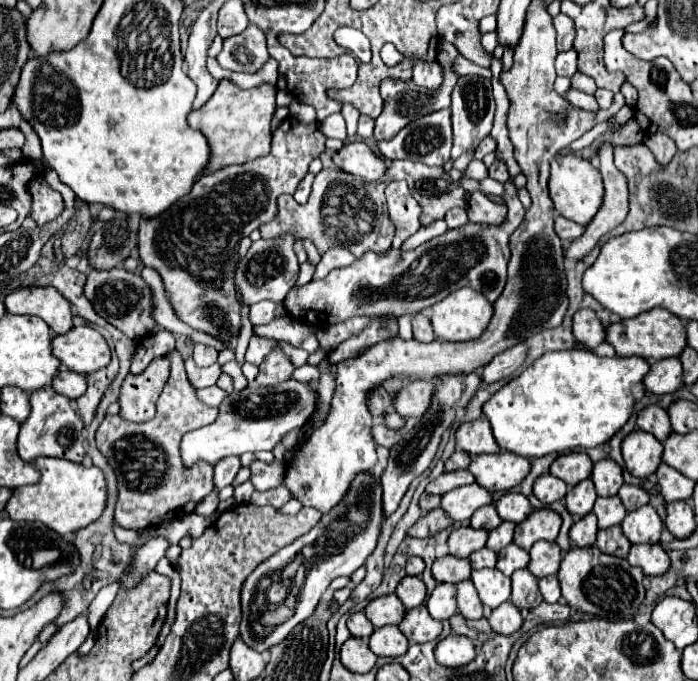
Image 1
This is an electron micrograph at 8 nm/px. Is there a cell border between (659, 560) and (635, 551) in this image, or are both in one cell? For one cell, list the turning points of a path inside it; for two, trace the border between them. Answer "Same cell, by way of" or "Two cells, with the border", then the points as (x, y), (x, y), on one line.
Same cell, by way of (659, 564)

